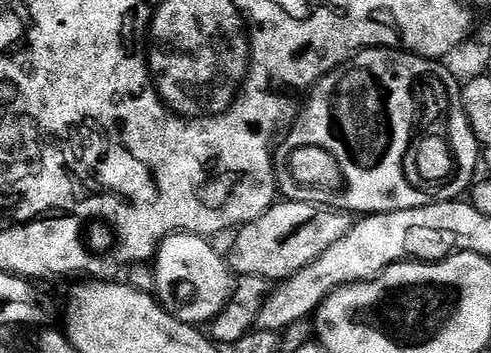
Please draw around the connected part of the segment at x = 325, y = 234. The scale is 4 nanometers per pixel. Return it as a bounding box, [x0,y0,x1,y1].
[227,199,354,283]

